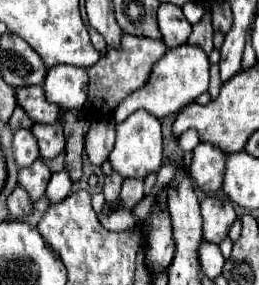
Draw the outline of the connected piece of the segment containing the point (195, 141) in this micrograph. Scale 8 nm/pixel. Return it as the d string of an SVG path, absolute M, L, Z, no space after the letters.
M186 130L182 136L180 136L180 148L184 152L192 152L196 146L200 144L200 136L196 130Z

